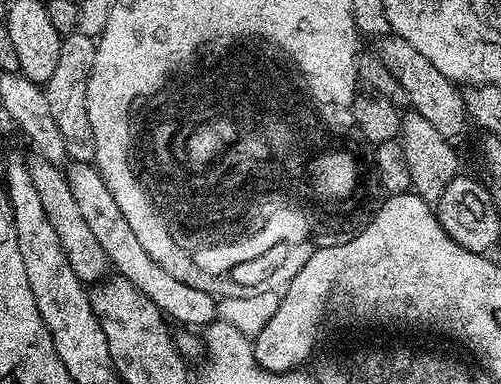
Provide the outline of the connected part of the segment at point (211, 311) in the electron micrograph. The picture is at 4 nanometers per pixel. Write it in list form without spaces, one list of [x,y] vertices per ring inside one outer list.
[[[69,161],[64,174],[71,187],[71,195],[75,195],[75,203],[82,211],[83,219],[95,234],[95,239],[103,247],[103,251],[107,251],[110,266],[120,276],[126,277],[132,285],[139,287],[139,291],[143,291],[143,295],[147,295],[147,299],[151,299],[151,303],[155,303],[155,307],[159,307],[159,311],[170,322],[178,321],[181,327],[204,327],[218,320],[218,298],[207,295],[207,291],[187,287],[187,283],[179,283],[179,279],[174,279],[170,273],[163,271],[163,267],[159,267],[159,263],[155,263],[155,259],[147,255],[147,250],[140,245],[127,219],[123,219],[123,211],[119,211],[111,191],[107,191],[107,183],[101,177],[96,164]]]

